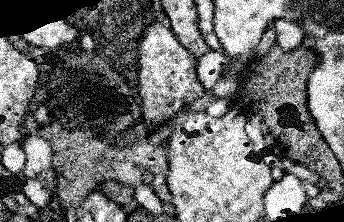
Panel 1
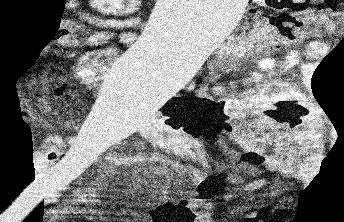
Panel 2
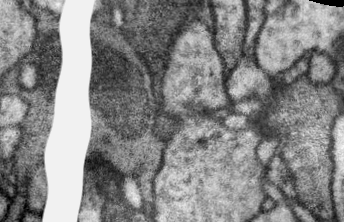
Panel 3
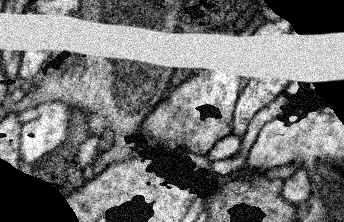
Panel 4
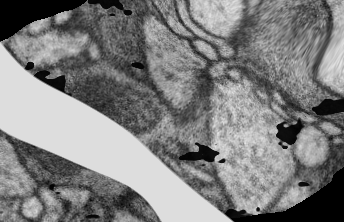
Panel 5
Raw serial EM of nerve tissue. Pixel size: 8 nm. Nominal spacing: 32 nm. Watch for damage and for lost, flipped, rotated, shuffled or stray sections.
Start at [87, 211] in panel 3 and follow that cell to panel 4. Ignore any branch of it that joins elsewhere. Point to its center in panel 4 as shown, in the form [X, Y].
[40, 135]

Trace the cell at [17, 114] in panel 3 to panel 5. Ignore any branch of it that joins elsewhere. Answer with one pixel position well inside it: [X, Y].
[56, 207]

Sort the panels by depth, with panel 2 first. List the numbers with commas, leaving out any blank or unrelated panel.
2, 5, 4, 1, 3

